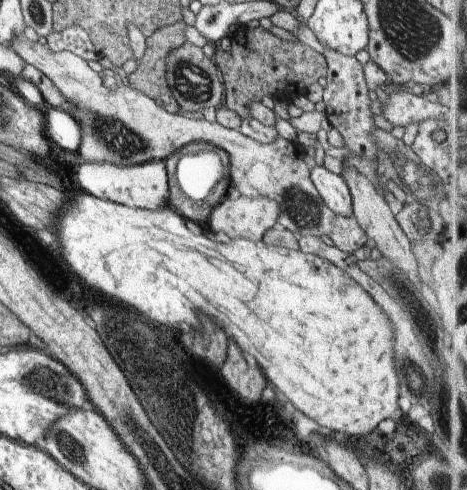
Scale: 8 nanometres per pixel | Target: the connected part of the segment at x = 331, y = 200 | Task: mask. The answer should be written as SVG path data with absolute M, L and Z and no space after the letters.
M316 165L310 171L310 178L321 199L333 213L343 217L354 215L351 194L341 175L327 170L324 166Z

